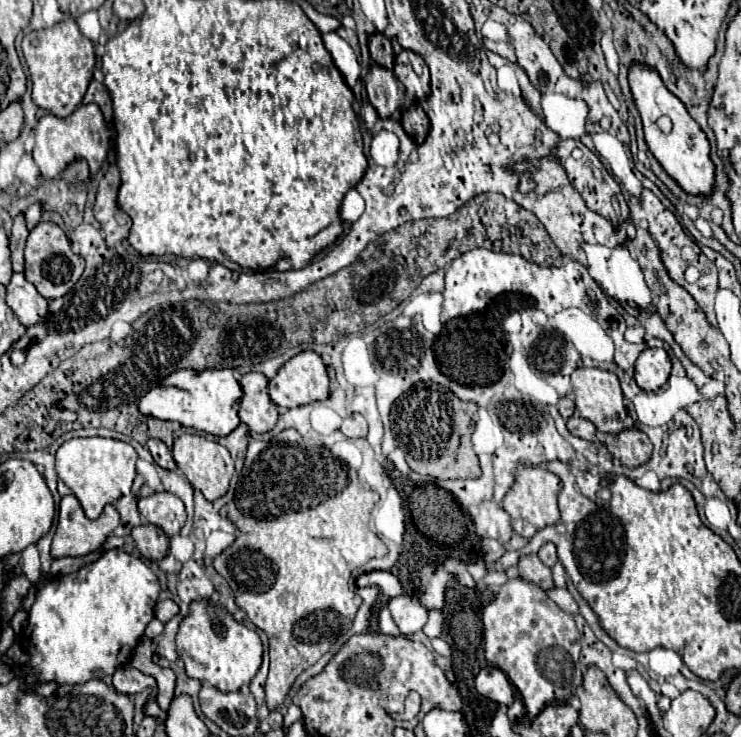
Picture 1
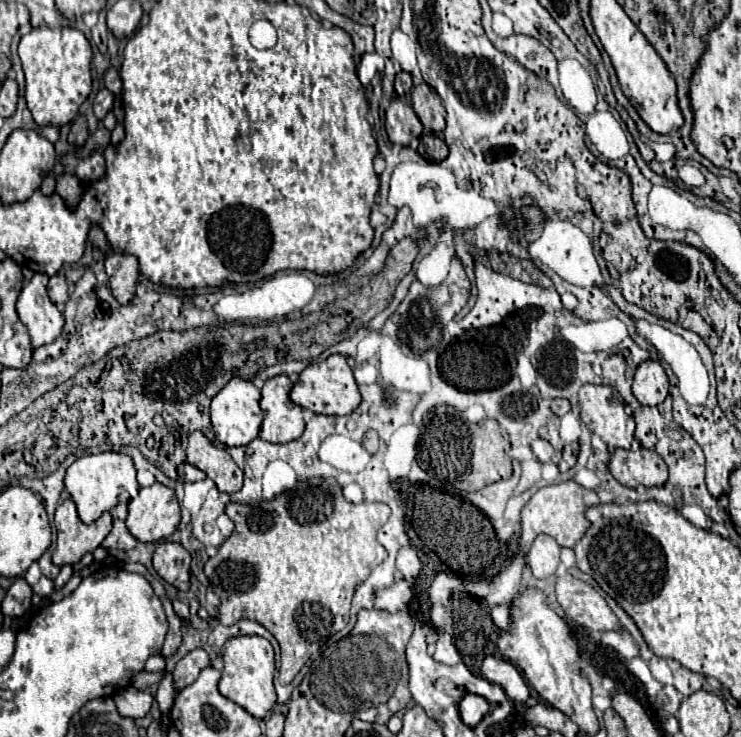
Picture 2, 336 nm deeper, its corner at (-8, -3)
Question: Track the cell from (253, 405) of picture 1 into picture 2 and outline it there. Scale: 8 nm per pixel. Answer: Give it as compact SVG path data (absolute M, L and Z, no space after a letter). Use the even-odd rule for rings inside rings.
M281 374L269 378L261 390L261 410L265 412L259 436L267 442L291 442L299 438L305 430L303 422L303 408L293 404L289 398L293 382L289 376Z

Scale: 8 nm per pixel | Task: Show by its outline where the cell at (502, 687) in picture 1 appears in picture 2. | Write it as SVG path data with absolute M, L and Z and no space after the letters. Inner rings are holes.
M487 656L483 660L481 674L489 682L501 686L505 690L507 698L513 700L515 704L523 704L529 698L529 686L525 682L525 678L521 676L521 672L509 660Z

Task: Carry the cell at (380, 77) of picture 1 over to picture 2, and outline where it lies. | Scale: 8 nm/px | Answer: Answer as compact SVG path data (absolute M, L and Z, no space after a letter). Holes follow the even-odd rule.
M393 98L385 110L385 130L393 144L409 146L413 138L419 138L423 124L405 98Z

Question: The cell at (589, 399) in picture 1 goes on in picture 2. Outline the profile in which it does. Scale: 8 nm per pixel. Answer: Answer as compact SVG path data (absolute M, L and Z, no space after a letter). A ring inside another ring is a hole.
M583 384L579 390L579 408L581 408L581 420L585 422L585 426L591 432L599 434L601 440L609 448L631 448L635 422L631 416L625 414L625 402L613 386L609 386L609 384Z

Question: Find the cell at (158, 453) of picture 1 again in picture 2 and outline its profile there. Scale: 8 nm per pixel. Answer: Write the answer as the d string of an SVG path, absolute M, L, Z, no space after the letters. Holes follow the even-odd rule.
M183 462L181 466L177 466L177 474L179 474L179 478L183 482L197 482L197 480L205 478L205 474L199 468L195 468L195 466L187 464L187 462Z

